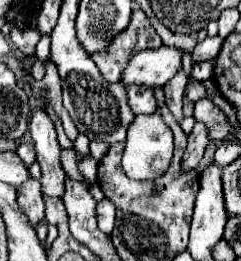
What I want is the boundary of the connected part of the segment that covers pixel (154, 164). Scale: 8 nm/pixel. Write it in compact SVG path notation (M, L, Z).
M161 114L135 116L133 124L127 128L125 152L123 152L123 170L133 180L155 180L163 176L173 158L173 132L163 122Z

